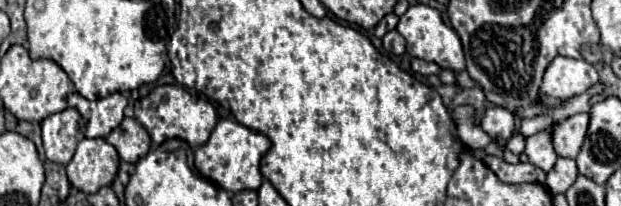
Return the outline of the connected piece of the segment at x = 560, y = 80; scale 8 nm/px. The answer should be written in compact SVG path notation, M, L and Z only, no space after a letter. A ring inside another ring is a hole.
M558 55L544 71L540 93L568 101L570 97L584 93L594 83L598 83L598 71L594 69L594 65L582 59Z

